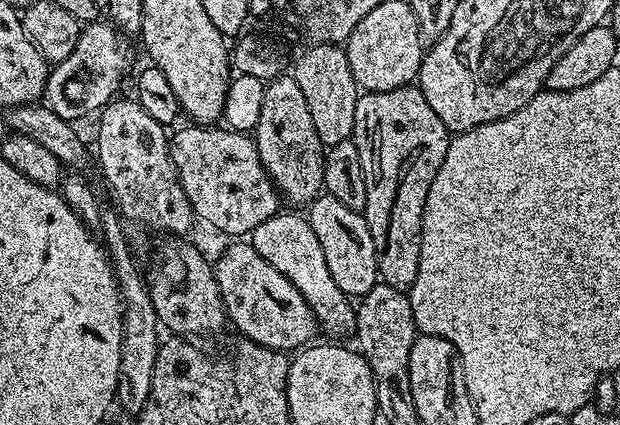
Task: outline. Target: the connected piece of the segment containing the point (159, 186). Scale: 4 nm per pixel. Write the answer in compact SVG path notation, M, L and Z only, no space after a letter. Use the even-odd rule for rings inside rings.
M112 99L98 114L99 135L97 140L97 148L99 147L99 161L97 157L97 165L100 165L100 167L103 168L103 177L107 180L107 189L111 192L112 199L116 201L114 204L117 206L118 212L122 214L127 221L128 219L136 221L137 224L144 225L147 229L160 229L160 231L163 232L163 235L187 235L187 232L191 229L191 224L196 224L197 218L193 211L193 207L189 203L189 199L185 195L185 191L181 187L177 171L173 167L168 130L161 123L157 123L157 119L153 119L153 115L149 115L149 111L145 111L145 107L141 107L138 101L134 99L128 99L128 101L119 100L120 99Z

